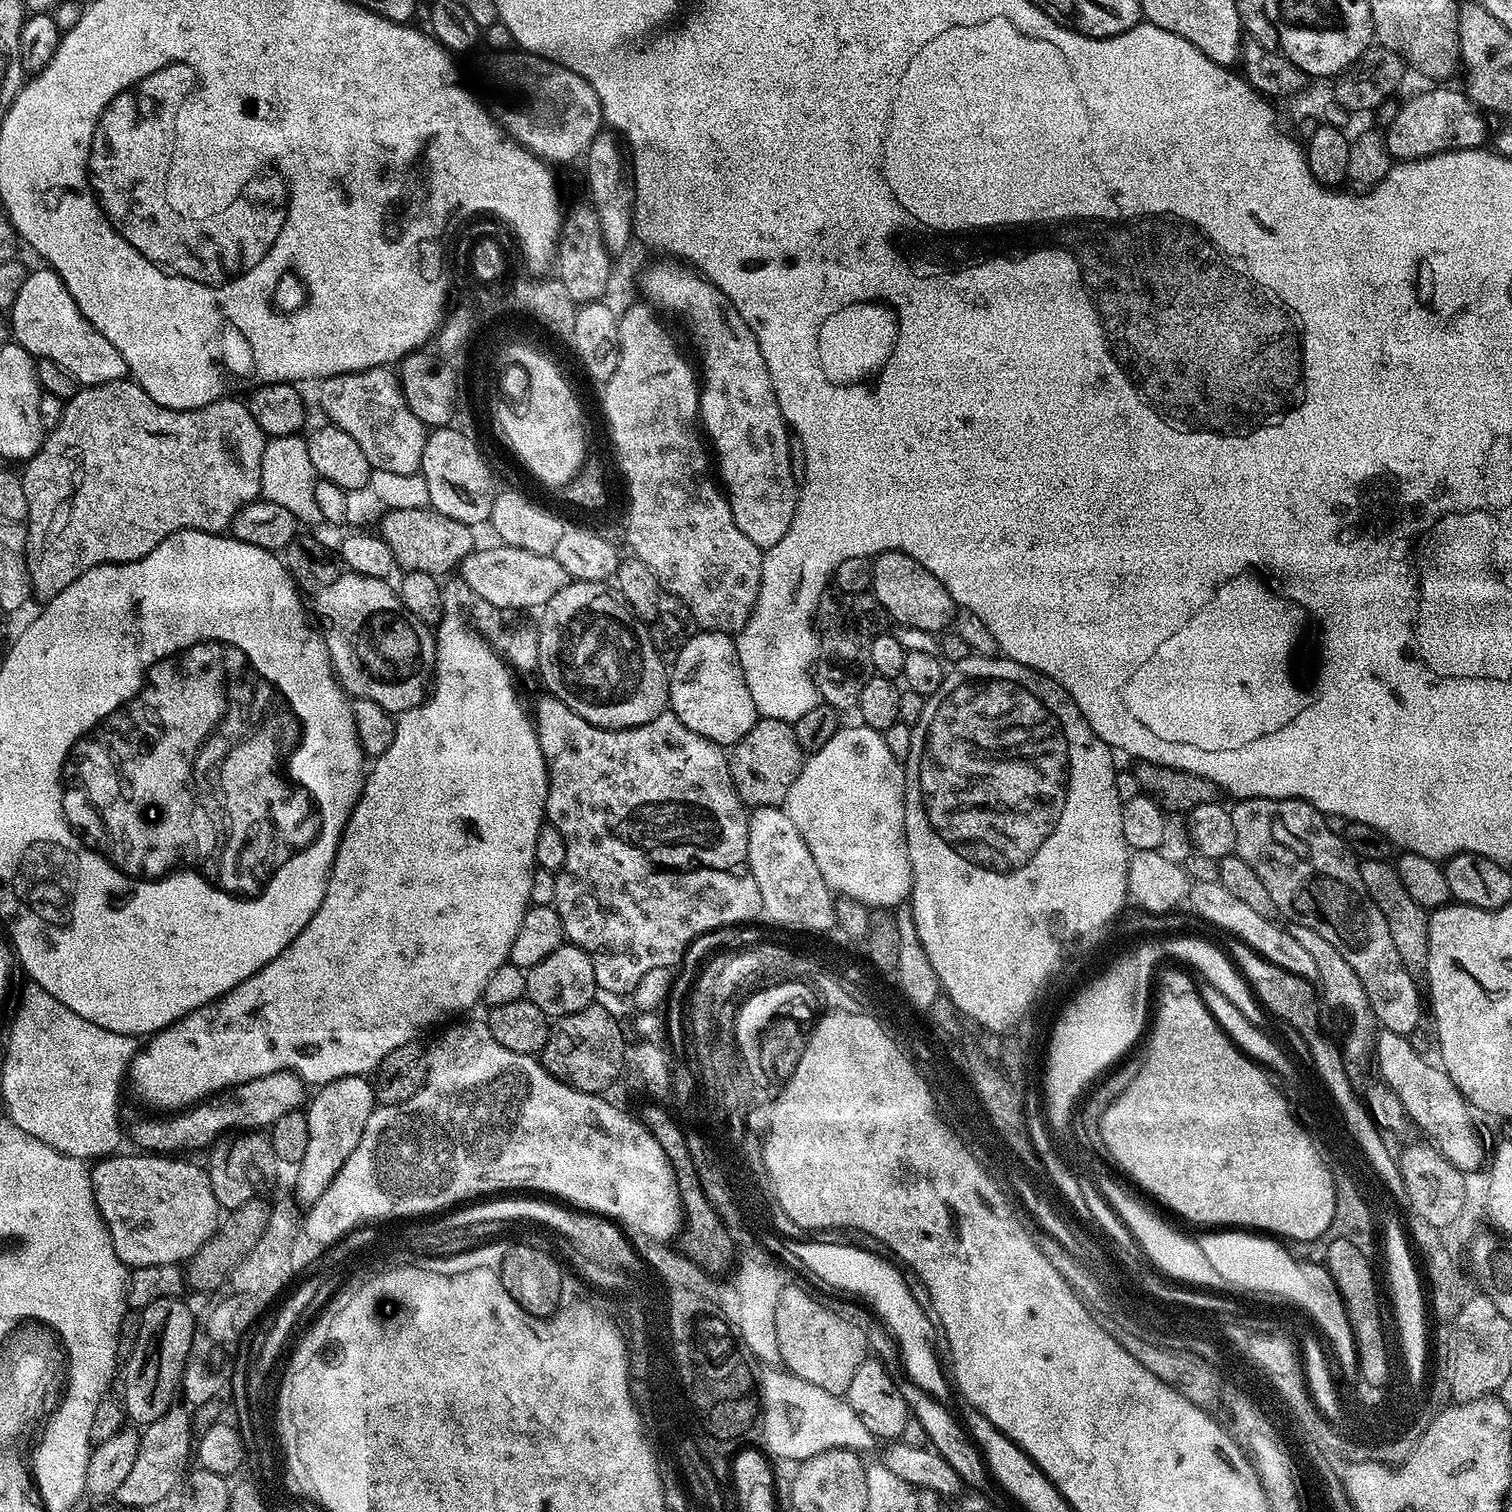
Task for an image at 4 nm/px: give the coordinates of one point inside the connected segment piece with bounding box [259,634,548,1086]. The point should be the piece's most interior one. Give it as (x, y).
(433, 872)

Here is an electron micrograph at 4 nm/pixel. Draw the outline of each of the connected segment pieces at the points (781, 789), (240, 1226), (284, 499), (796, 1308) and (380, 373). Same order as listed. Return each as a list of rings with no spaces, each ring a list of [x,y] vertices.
[[[769,716],[757,719],[756,725],[750,729],[739,742],[731,745],[728,756],[728,769],[732,771],[732,781],[736,792],[745,805],[752,808],[771,808],[783,805],[794,778],[798,778],[800,767],[804,765],[806,753],[798,746],[795,727],[789,721],[775,720]]]
[[[255,1196],[248,1199],[240,1207],[231,1209],[222,1219],[215,1234],[201,1246],[192,1256],[186,1266],[186,1282],[192,1289],[200,1290],[203,1294],[216,1291],[225,1283],[229,1273],[258,1244],[262,1233],[269,1224],[272,1213],[271,1203]]]
[[[303,435],[274,436],[265,443],[262,450],[260,496],[274,502],[274,506],[290,510],[290,514],[294,514],[294,518],[301,525],[324,524],[322,510],[318,510],[318,502],[314,498],[317,479],[314,465],[310,463],[308,442]]]
[[[792,1283],[778,1294],[778,1306],[774,1306],[774,1334],[778,1340],[780,1364],[787,1371],[838,1397],[847,1393],[858,1366],[862,1366],[869,1355],[868,1336],[854,1321],[819,1304],[806,1289]]]
[[[391,367],[328,376],[319,381],[318,388],[320,408],[328,415],[325,417],[362,446],[372,469],[391,470],[394,474],[419,473],[429,429],[416,417],[414,410],[410,410],[399,375]]]

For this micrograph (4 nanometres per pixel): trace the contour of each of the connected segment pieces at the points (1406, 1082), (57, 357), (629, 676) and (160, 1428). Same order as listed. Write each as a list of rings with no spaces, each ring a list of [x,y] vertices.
[[[1385,1031],[1377,1035],[1375,1071],[1378,1076],[1380,1072],[1379,1079],[1404,1107],[1405,1117],[1413,1120],[1429,1136],[1425,1137],[1459,1172],[1476,1174],[1480,1167],[1485,1167],[1486,1152],[1484,1156],[1484,1140],[1476,1129],[1474,1109],[1458,1086],[1454,1086],[1452,1079],[1444,1073],[1443,1067],[1436,1062],[1431,1064],[1427,1058],[1427,1055],[1413,1049],[1407,1036]]]
[[[39,266],[29,271],[18,298],[14,298],[10,309],[10,336],[15,343],[33,356],[33,358],[50,359],[58,366],[64,367],[76,380],[77,385],[91,386],[125,379],[129,375],[126,362],[114,346],[78,310],[70,290],[62,278],[47,266]]]
[[[572,580],[565,588],[558,590],[558,594],[554,594],[554,598],[550,598],[550,602],[544,604],[539,616],[540,620],[538,619],[538,627],[540,637],[538,638],[538,675],[540,674],[541,678],[544,679],[544,684],[548,687],[545,689],[547,689],[551,695],[555,696],[557,700],[561,700],[574,714],[578,714],[578,718],[590,722],[595,727],[624,729],[640,727],[644,723],[649,723],[652,719],[658,718],[658,716],[669,707],[669,669],[666,667],[664,659],[660,657],[660,652],[656,649],[656,645],[653,644],[652,633],[646,627],[645,621],[640,620],[639,617],[636,616],[636,613],[633,612],[631,606],[615,587],[609,586],[607,583],[598,580]]]
[[[178,1406],[169,1408],[166,1414],[162,1414],[162,1418],[158,1418],[140,1432],[140,1445],[138,1455],[134,1457],[134,1467],[122,1481],[122,1486],[118,1486],[114,1497],[115,1503],[125,1505],[129,1509],[152,1508],[155,1504],[162,1503],[171,1491],[173,1493],[177,1489],[182,1478],[180,1466],[187,1454],[188,1456],[190,1454],[190,1444],[188,1448],[190,1422],[187,1413],[178,1408]]]

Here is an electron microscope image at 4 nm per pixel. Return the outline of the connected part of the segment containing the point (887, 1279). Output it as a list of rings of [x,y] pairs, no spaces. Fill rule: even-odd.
[[[811,1238],[793,1239],[790,1246],[793,1258],[802,1267],[809,1268],[822,1283],[829,1284],[840,1292],[849,1292],[852,1296],[861,1296],[874,1308],[881,1320],[892,1329],[907,1379],[914,1381],[920,1389],[931,1394],[940,1404],[947,1405],[951,1390],[950,1382],[949,1379],[947,1382],[940,1370],[932,1348],[928,1334],[928,1318],[906,1284],[900,1272],[902,1270],[895,1263],[890,1264],[889,1259],[854,1246],[828,1245],[826,1242],[816,1242]]]

